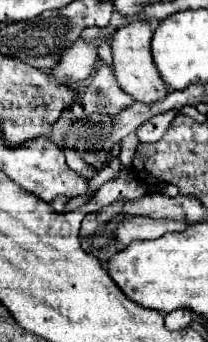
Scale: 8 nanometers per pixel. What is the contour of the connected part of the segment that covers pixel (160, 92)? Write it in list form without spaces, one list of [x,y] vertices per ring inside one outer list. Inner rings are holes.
[[[135,20],[135,22],[119,28],[111,42],[113,68],[115,68],[115,78],[119,82],[119,88],[143,104],[153,104],[157,100],[163,100],[169,94],[169,88],[167,88],[167,84],[163,84],[159,70],[155,68],[155,62],[151,56],[151,36],[153,36],[151,26]]]

